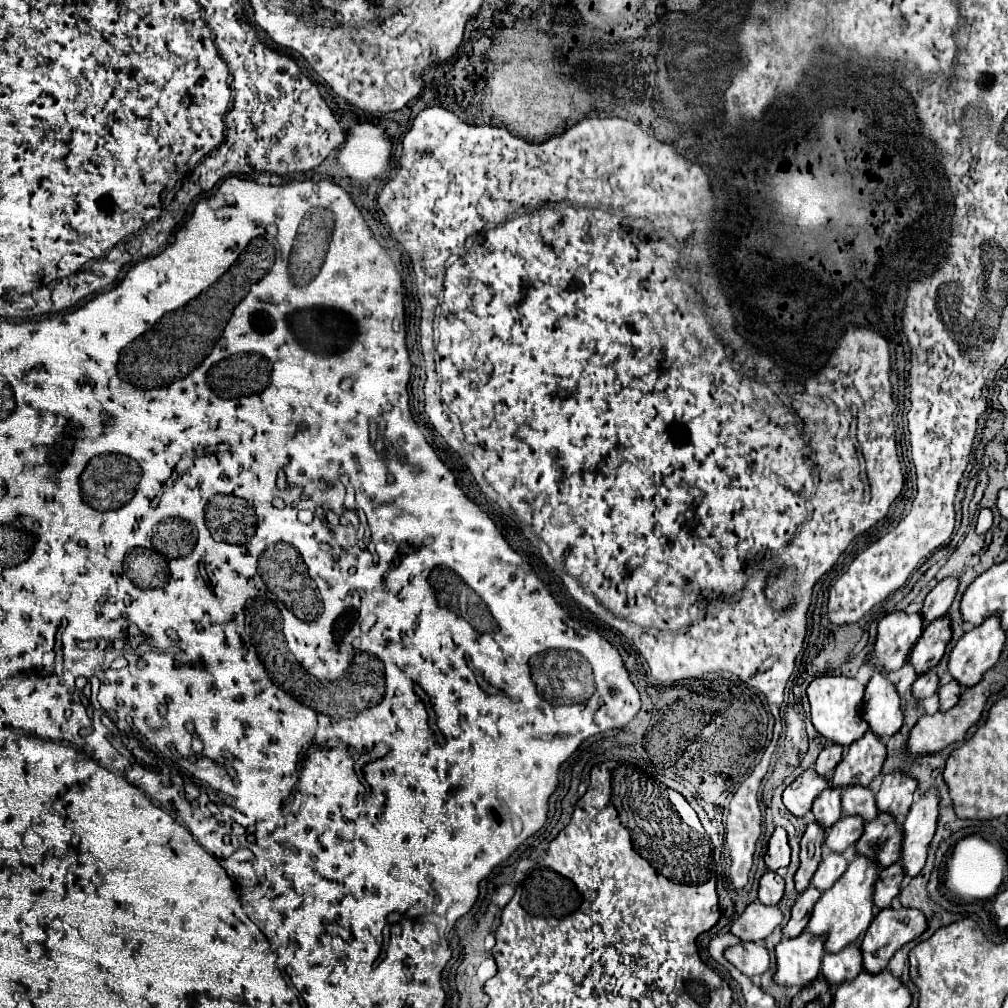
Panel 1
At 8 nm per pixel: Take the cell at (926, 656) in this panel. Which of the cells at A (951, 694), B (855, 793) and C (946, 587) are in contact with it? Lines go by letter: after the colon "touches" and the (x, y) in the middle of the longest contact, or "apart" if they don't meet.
A: apart
B: apart
C: touches (936, 618)

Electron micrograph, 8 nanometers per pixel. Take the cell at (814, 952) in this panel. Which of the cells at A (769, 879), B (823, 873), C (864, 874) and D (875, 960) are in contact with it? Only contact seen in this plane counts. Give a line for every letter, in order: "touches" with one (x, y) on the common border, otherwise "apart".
A: apart
B: apart
C: touches (818, 934)
D: apart

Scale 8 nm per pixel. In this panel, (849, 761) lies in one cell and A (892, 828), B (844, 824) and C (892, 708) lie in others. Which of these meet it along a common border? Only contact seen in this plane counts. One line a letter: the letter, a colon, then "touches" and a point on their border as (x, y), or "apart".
A: apart
B: apart
C: touches (875, 734)

